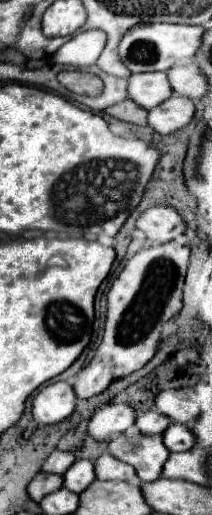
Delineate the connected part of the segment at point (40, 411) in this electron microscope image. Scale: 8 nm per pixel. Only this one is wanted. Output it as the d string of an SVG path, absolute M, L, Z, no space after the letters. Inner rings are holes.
M65 381L45 385L33 399L33 419L39 425L51 425L67 419L75 409L73 387Z

